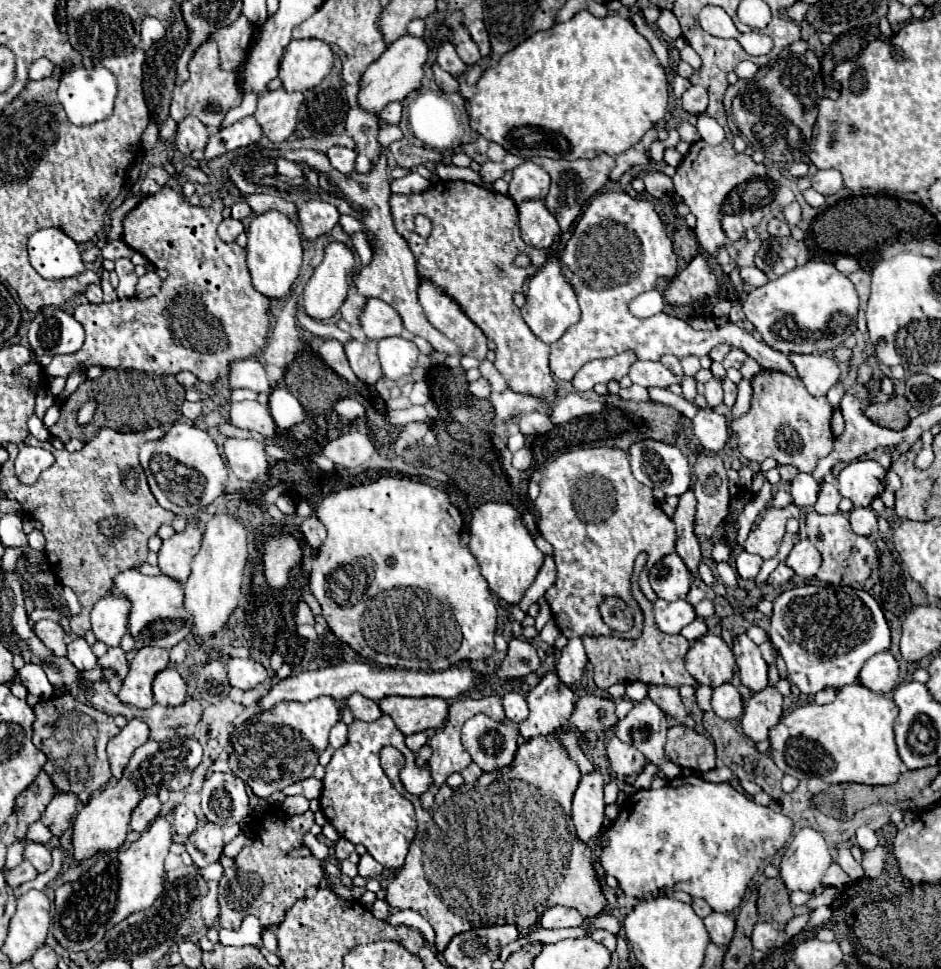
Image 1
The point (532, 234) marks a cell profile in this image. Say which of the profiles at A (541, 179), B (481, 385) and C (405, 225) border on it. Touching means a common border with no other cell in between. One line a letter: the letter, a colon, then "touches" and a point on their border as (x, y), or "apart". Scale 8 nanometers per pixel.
A: touches (530, 200)
B: apart
C: touches (522, 238)

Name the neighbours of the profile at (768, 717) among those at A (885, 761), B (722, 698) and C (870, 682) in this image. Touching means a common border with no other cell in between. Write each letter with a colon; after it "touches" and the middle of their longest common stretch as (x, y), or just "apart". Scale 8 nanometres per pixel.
A: touches (774, 725)
B: touches (743, 708)
C: apart

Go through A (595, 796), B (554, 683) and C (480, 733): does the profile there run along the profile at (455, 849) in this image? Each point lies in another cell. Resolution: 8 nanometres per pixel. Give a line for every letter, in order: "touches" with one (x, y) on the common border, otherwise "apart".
A: touches (571, 813)
B: touches (537, 736)
C: touches (504, 766)

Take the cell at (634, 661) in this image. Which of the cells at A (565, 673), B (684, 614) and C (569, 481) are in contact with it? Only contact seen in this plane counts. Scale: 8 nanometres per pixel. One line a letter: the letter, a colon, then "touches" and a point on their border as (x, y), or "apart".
A: touches (584, 650)
B: touches (658, 626)
C: touches (636, 603)

